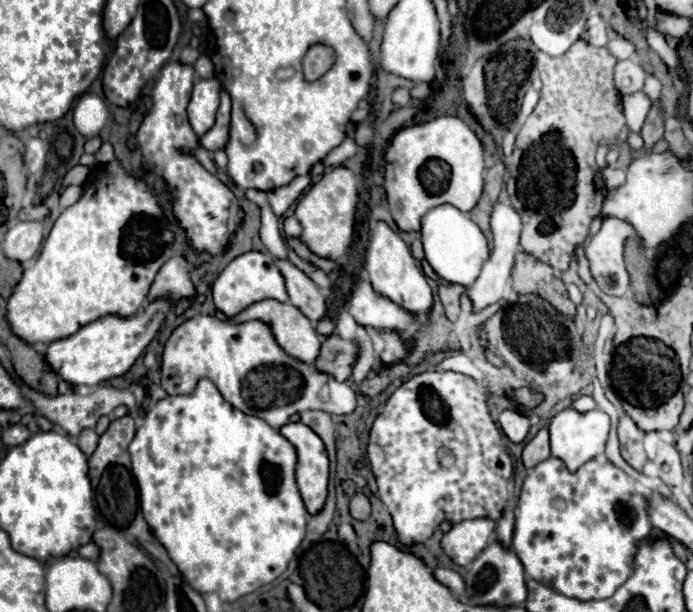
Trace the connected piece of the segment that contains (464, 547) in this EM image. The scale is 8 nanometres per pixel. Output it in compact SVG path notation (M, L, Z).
M475 518L455 524L441 540L443 552L457 564L469 566L475 556L487 548L495 530L495 522L489 518Z

